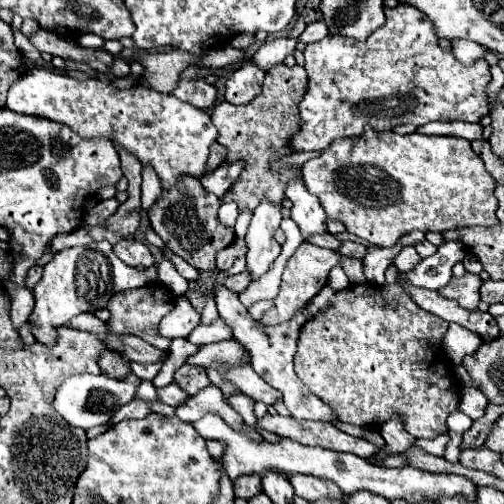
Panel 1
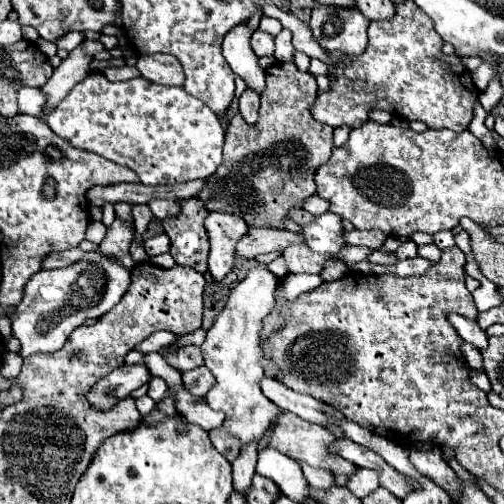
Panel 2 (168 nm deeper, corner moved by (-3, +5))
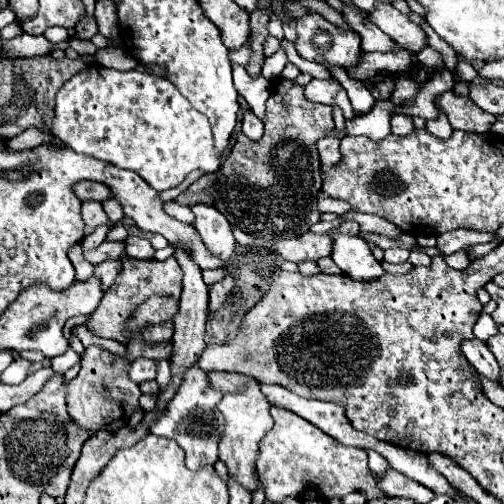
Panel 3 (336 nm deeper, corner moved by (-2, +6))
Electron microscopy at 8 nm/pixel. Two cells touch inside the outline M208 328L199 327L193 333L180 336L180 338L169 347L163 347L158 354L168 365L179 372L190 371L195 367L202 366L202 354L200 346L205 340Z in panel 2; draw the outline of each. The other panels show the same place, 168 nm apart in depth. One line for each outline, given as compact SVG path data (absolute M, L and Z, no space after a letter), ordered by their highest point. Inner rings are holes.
M204 326L199 327L199 329L196 329L191 334L180 336L180 338L169 347L178 348L178 346L187 346L187 345L201 346L203 340L205 340L205 337L207 335L207 330L208 328L205 328Z
M187 345L178 348L163 347L158 354L168 365L174 367L179 372L190 371L195 367L202 366L202 354L200 346Z

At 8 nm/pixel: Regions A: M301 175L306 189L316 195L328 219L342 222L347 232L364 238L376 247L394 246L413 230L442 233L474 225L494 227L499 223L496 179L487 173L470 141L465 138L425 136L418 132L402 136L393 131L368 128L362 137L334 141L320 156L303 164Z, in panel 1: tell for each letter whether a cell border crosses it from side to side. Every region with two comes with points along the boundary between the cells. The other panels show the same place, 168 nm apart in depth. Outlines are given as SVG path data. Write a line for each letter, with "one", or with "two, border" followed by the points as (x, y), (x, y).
A: one

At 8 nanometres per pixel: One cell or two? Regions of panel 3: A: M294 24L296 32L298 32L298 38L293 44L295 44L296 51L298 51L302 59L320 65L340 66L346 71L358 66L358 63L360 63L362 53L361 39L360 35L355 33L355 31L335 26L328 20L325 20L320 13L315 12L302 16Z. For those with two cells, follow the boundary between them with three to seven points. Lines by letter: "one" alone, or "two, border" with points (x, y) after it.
A: one

